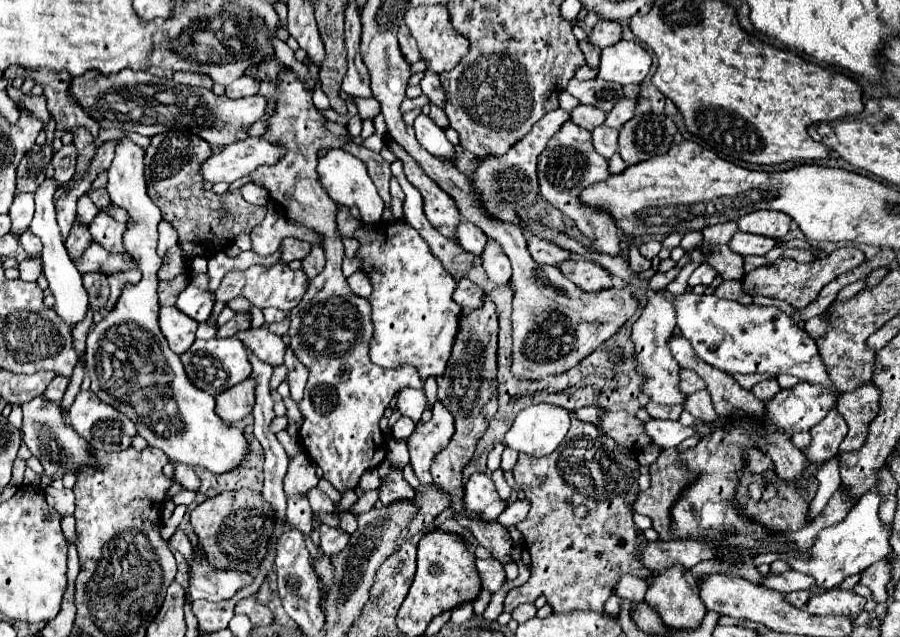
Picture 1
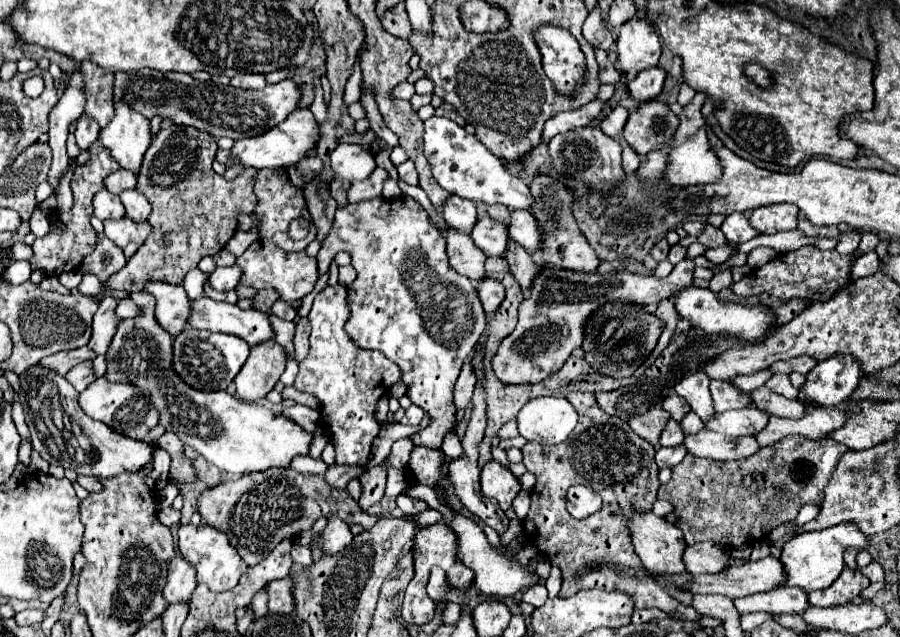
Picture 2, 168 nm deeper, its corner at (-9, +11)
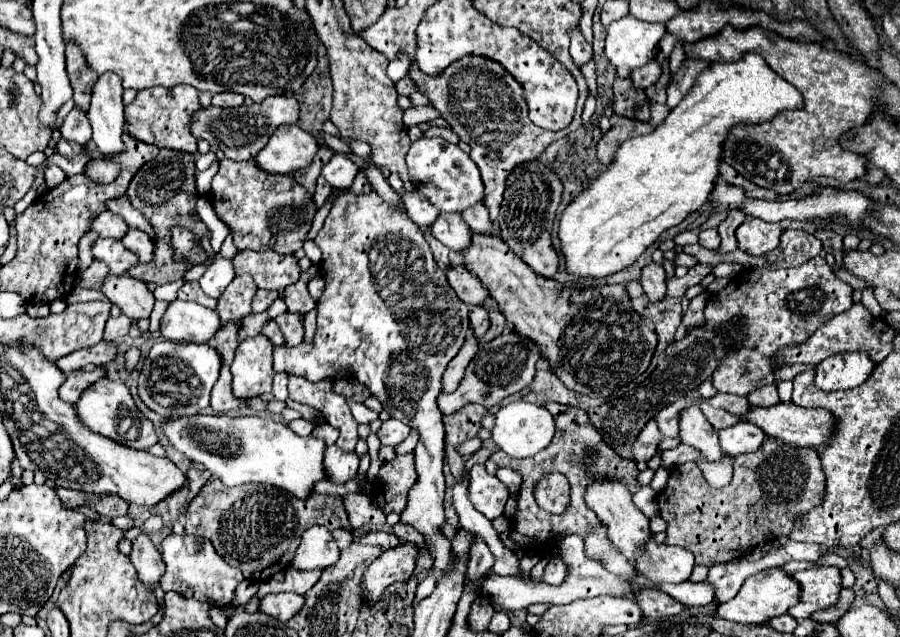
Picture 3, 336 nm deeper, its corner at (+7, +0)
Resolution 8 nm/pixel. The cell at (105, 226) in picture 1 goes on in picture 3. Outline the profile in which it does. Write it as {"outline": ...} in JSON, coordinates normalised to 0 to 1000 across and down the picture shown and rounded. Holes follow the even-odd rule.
{"outline":[[[109,374],[102,386],[104,405],[111,405],[120,414],[124,430],[140,430],[147,418],[153,414],[153,405],[149,396],[138,389],[133,377],[120,377],[120,374]]]}

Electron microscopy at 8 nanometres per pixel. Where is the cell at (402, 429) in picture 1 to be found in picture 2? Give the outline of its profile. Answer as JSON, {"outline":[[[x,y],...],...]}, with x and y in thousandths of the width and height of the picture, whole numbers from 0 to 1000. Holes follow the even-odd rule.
{"outline":[[[456,636],[456,639],[451,642],[451,651],[447,655],[444,664],[449,664],[449,667],[467,667],[469,655],[471,655],[471,645],[469,645],[464,636]]]}

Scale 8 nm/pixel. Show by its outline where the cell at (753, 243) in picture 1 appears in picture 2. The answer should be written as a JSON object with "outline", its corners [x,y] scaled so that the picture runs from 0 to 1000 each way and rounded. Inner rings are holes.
{"outline":[[[813,334],[807,341],[807,347],[802,350],[802,366],[807,369],[807,375],[811,381],[824,381],[824,378],[833,378],[838,372],[844,369],[844,363],[840,363],[833,350],[831,341],[827,334]]]}

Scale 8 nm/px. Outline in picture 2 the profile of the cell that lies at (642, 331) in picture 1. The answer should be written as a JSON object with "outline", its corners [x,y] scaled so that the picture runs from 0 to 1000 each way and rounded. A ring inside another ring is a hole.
{"outline":[[[760,586],[760,592],[756,598],[751,598],[751,604],[747,608],[747,614],[751,620],[760,623],[767,633],[769,645],[776,648],[780,661],[784,661],[787,655],[793,651],[787,601],[789,601],[789,595],[782,586]]]}

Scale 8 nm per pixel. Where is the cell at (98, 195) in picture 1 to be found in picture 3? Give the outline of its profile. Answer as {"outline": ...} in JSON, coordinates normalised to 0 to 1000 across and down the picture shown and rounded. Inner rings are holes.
{"outline":[[[151,358],[142,361],[142,367],[136,374],[136,383],[142,392],[147,392],[158,414],[164,414],[169,408],[169,402],[171,402],[171,383],[169,383],[169,377],[164,377],[164,370],[160,364],[151,361]]]}

